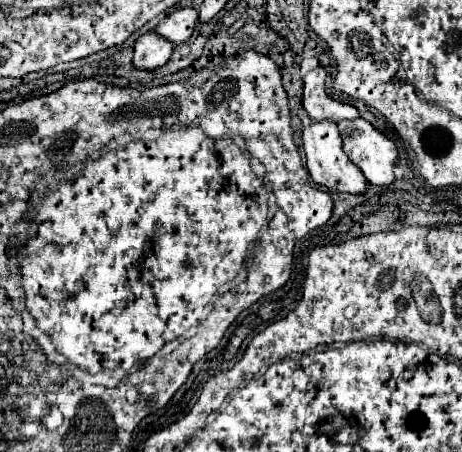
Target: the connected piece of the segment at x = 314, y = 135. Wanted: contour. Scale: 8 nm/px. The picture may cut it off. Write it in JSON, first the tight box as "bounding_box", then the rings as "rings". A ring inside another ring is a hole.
{"bounding_box":[303,114,367,194],"rings":[[[303,114],[303,122],[309,126],[303,126],[303,148],[307,158],[307,168],[315,184],[325,186],[329,190],[349,192],[349,194],[365,194],[367,192],[367,178],[363,172],[351,162],[351,158],[343,152],[343,142],[337,132],[337,126],[333,122],[313,122]]]}

